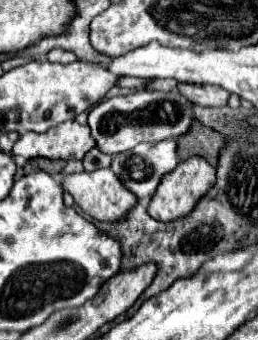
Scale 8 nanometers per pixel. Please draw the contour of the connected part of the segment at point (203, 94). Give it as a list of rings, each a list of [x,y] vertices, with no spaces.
[[[178,84],[176,90],[184,94],[184,98],[188,98],[192,104],[200,106],[222,106],[230,96],[224,88],[212,84]]]

